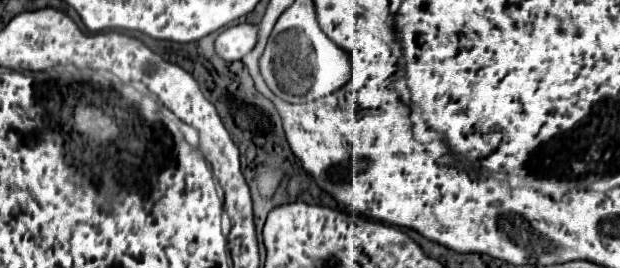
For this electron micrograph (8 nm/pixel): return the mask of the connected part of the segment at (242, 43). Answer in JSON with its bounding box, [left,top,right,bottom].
[215,24,257,62]

